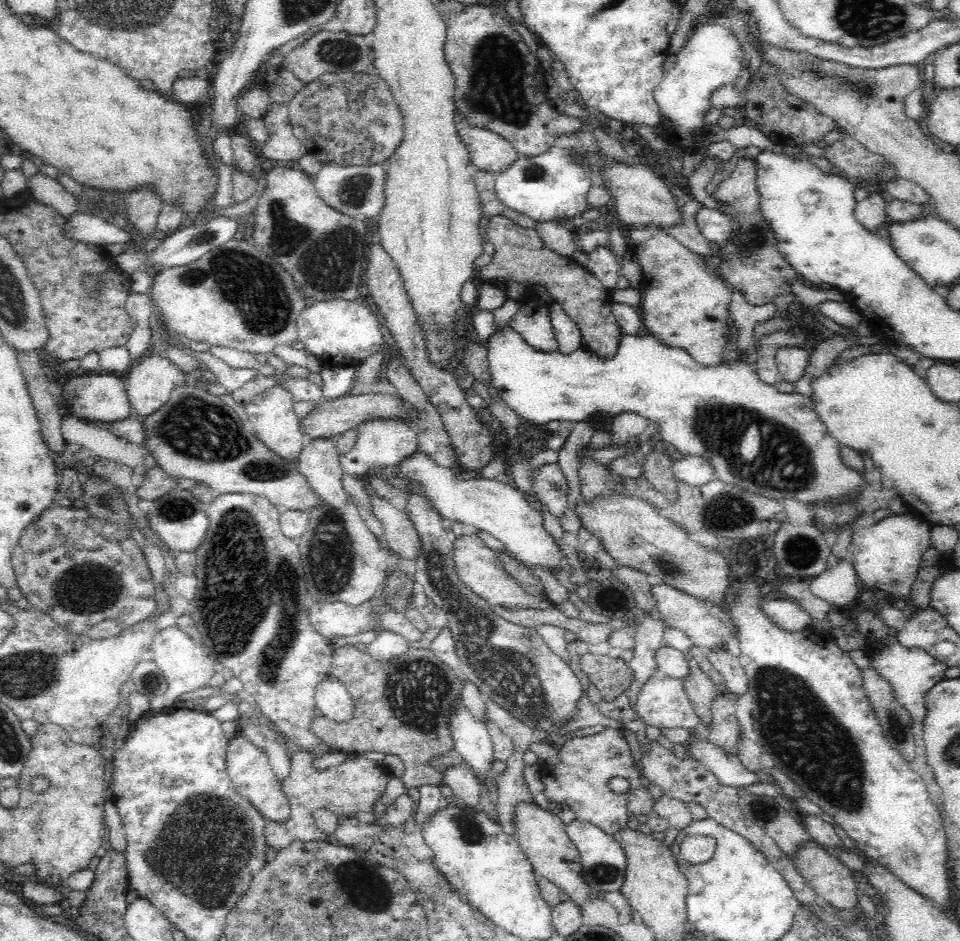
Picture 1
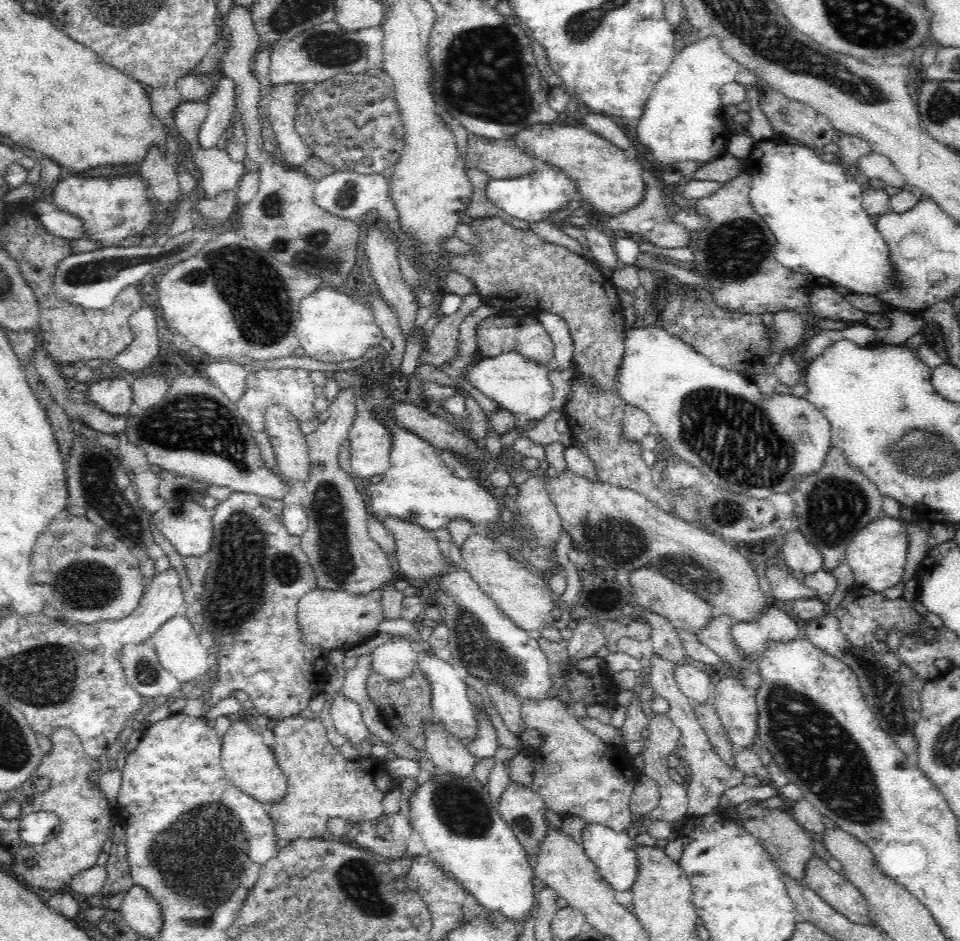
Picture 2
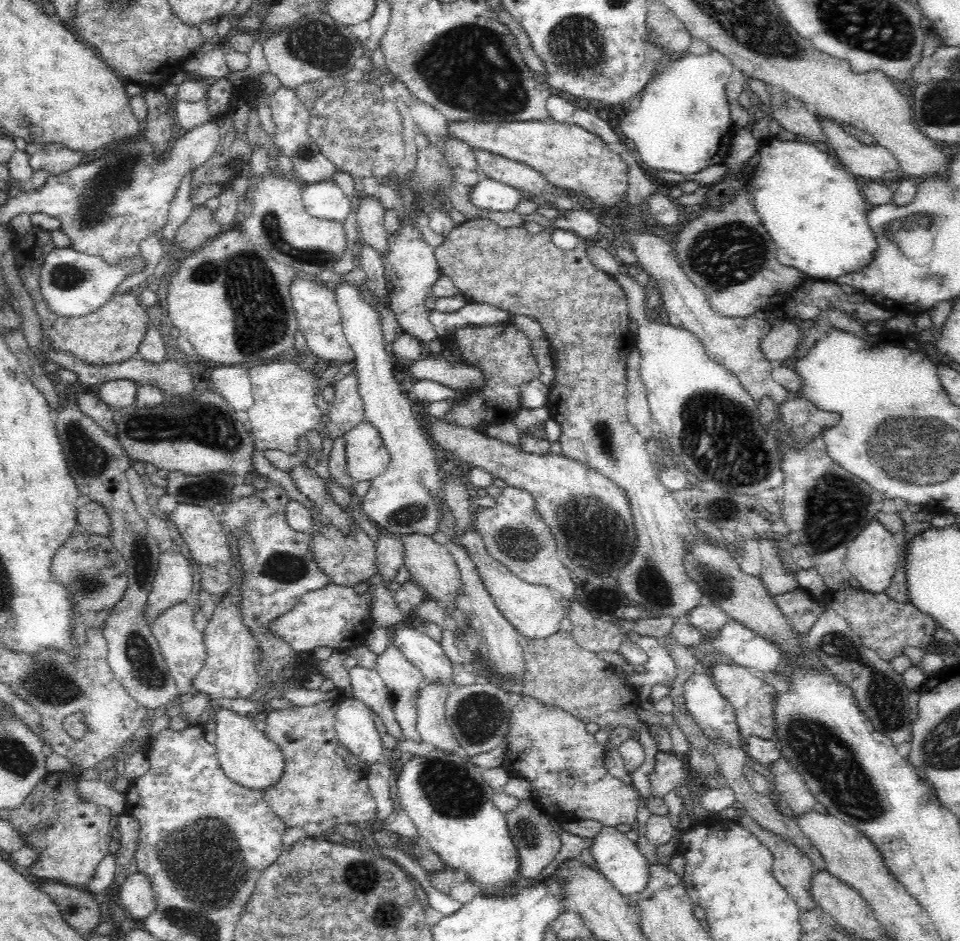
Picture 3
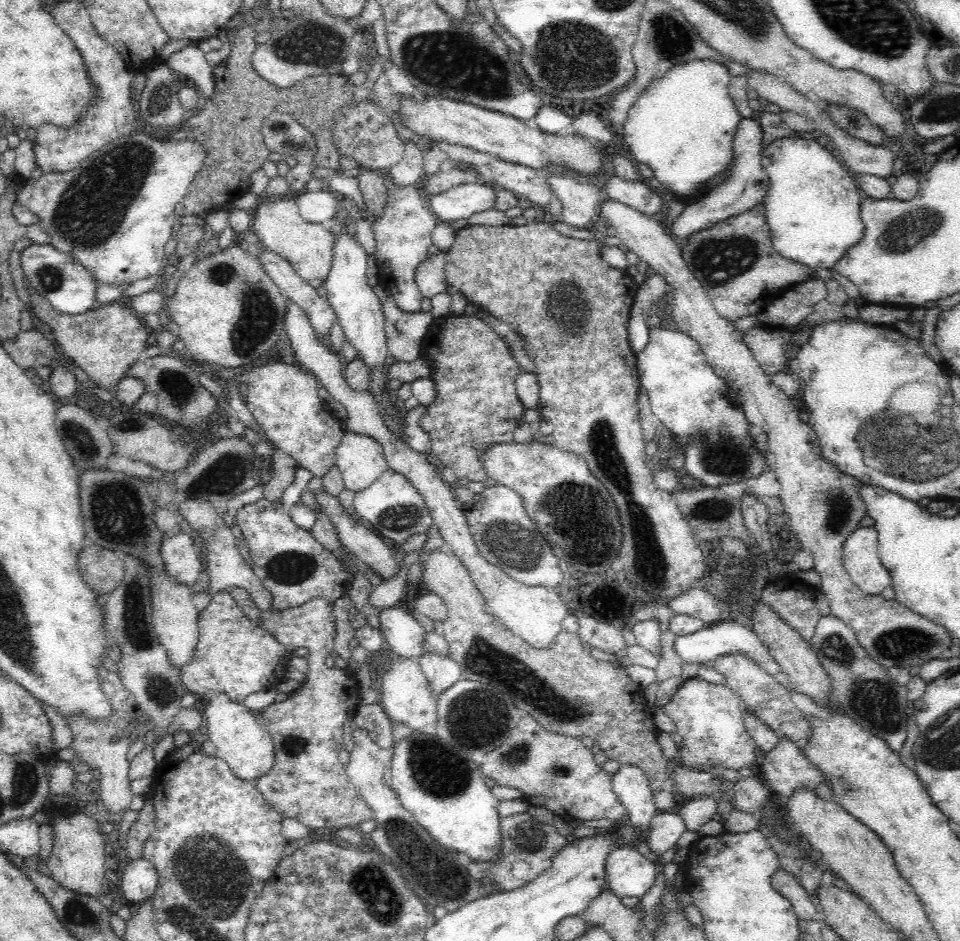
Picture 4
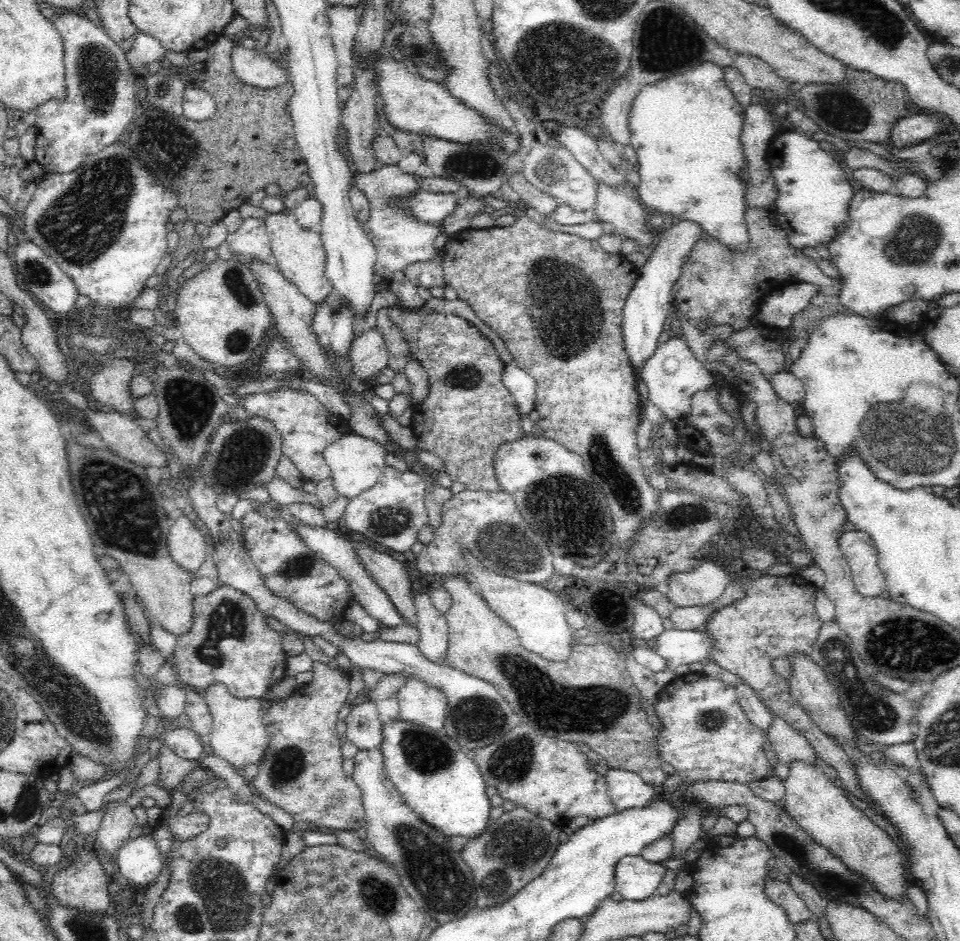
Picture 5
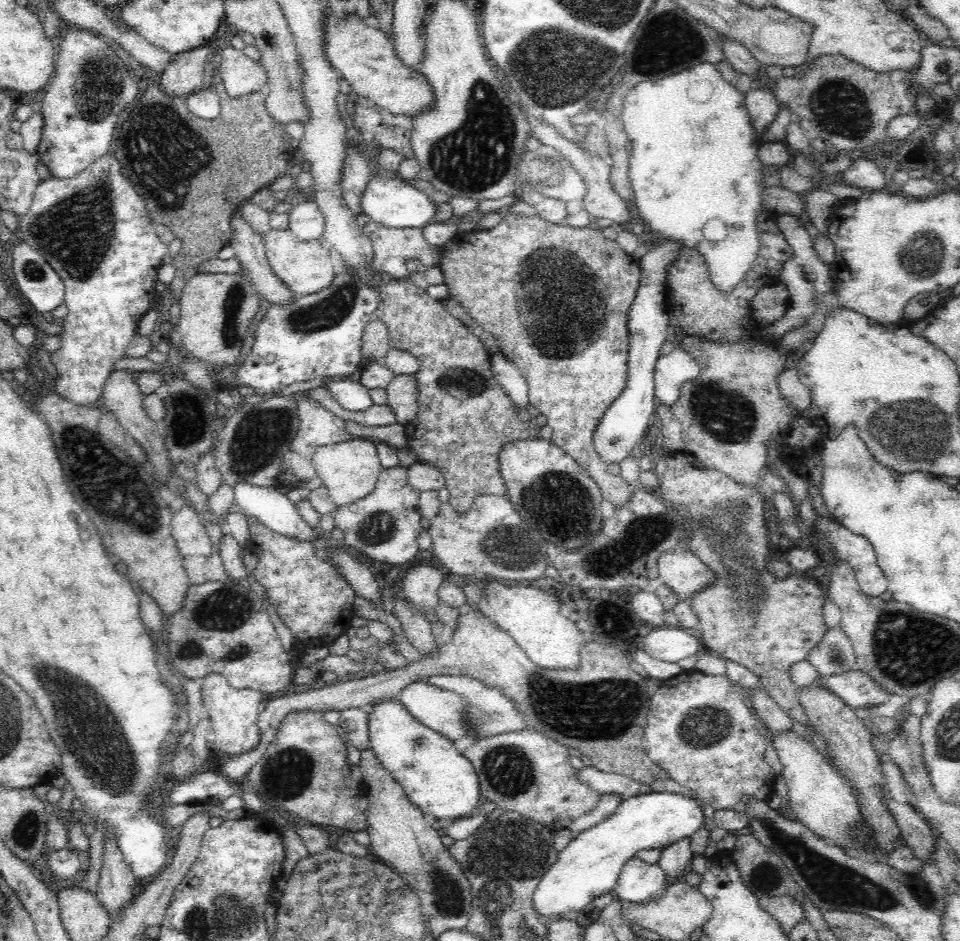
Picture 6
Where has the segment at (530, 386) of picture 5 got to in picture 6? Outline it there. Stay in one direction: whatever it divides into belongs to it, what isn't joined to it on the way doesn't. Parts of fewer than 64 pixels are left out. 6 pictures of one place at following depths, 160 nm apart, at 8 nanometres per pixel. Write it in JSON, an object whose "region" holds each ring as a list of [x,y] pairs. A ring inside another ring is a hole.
{"region":[[[502,352],[490,354],[490,370],[495,376],[496,382],[504,389],[504,392],[512,399],[518,410],[525,408],[529,403],[528,385],[522,373],[516,368],[512,361],[506,358]]]}

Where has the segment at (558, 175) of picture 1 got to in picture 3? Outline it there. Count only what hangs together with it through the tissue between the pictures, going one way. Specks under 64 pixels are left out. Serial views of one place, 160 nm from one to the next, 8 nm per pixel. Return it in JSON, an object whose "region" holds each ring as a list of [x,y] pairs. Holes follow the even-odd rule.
{"region":[[[488,178],[478,181],[468,197],[472,206],[497,213],[514,210],[521,198],[529,198],[507,184]]]}

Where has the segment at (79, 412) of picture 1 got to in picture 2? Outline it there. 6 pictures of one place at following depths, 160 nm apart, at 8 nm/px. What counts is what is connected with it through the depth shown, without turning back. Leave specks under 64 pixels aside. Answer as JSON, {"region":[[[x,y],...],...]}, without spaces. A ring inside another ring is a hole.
{"region":[[[123,377],[92,382],[86,394],[91,404],[98,404],[104,412],[115,417],[127,414],[133,403],[131,380]]]}

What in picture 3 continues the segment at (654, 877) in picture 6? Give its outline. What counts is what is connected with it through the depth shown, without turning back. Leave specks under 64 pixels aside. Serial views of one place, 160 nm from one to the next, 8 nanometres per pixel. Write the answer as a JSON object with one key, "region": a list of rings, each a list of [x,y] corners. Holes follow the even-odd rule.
{"region":[[[604,827],[603,830],[593,838],[594,844],[590,849],[591,854],[597,862],[599,872],[606,877],[620,894],[626,898],[636,897],[646,887],[649,881],[650,864],[648,859],[636,846],[636,842],[630,841],[620,827]]]}

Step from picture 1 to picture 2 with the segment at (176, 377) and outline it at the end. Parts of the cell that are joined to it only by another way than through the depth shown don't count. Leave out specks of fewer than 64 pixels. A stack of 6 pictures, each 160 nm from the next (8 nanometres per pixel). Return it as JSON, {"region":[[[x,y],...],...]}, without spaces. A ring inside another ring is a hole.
{"region":[[[162,374],[131,379],[133,402],[143,410],[157,405],[166,396],[169,385]]]}

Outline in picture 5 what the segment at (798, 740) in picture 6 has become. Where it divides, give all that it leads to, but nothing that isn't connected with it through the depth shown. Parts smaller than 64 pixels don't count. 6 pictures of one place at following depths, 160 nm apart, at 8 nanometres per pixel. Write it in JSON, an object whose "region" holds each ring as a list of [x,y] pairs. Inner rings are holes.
{"region":[[[790,760],[788,776],[782,782],[785,788],[785,797],[783,798],[785,813],[793,818],[818,844],[829,848],[848,868],[867,878],[888,898],[898,898],[907,892],[906,887],[909,881],[904,878],[903,853],[886,831],[878,827],[852,804],[846,791],[837,783],[837,780],[826,777],[822,768],[816,768],[807,761]]]}

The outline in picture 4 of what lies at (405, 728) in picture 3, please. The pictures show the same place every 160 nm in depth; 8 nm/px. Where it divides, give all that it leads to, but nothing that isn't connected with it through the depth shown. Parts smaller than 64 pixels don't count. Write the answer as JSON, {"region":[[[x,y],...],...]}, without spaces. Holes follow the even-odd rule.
{"region":[[[396,656],[381,681],[378,701],[391,721],[404,722],[412,731],[422,734],[437,733],[437,699],[417,660]]]}

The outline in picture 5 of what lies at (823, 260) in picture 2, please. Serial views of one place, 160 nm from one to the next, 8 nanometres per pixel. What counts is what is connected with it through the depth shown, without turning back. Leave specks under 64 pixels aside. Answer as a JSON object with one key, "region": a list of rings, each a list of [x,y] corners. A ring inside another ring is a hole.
{"region":[[[798,131],[776,133],[768,147],[766,159],[780,194],[774,204],[778,212],[777,219],[784,232],[788,233],[790,244],[800,250],[805,246],[815,248],[817,244],[827,244],[832,236],[836,236],[840,224],[848,220],[848,202],[856,193],[856,185],[846,179],[840,163],[831,154],[820,149],[818,141]]]}

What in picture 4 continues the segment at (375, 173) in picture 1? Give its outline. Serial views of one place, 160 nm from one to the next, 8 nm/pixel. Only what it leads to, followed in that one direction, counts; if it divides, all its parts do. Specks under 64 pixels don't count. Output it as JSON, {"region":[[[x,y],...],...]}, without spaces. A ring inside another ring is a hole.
{"region":[[[317,191],[301,192],[300,198],[295,202],[300,216],[306,223],[323,224],[332,220],[336,214],[336,204],[340,201],[337,192]]]}

